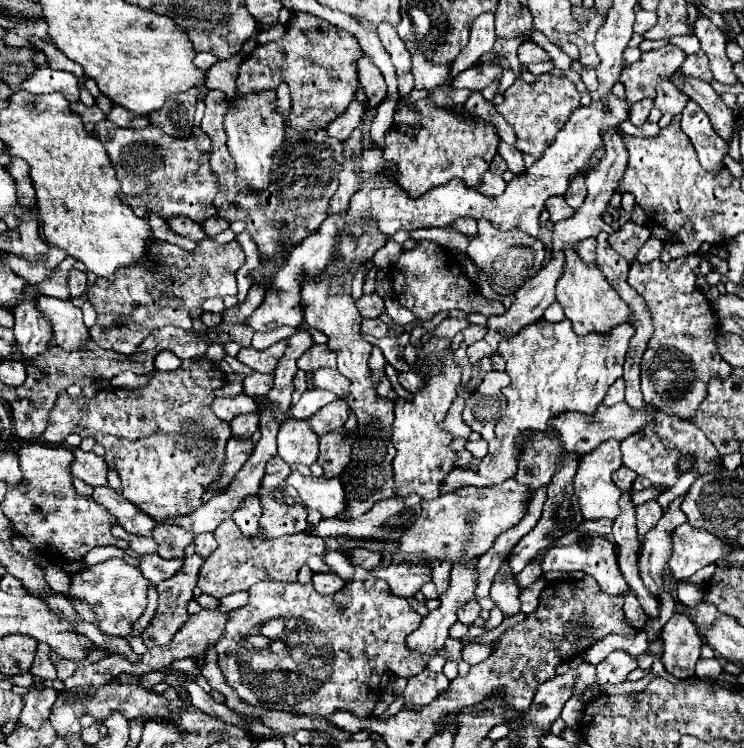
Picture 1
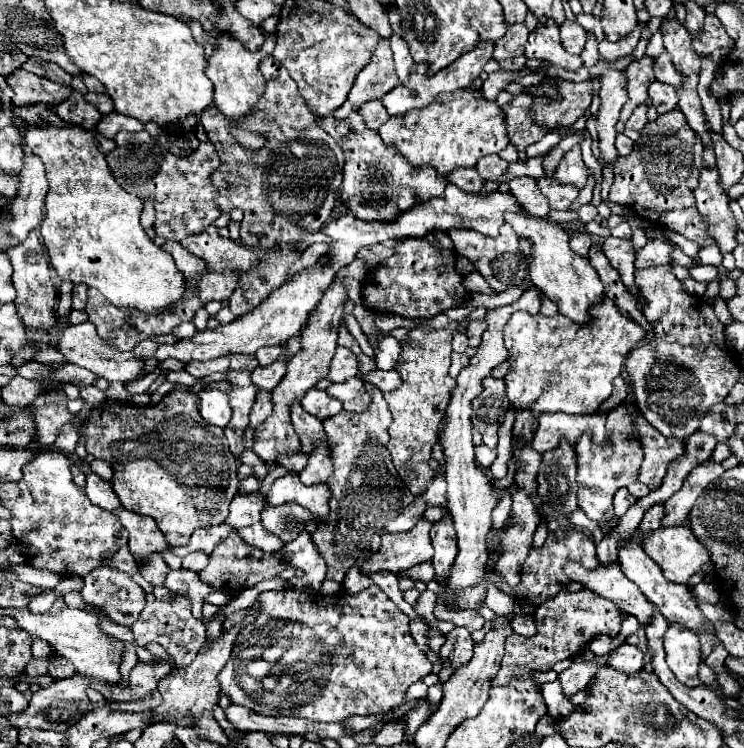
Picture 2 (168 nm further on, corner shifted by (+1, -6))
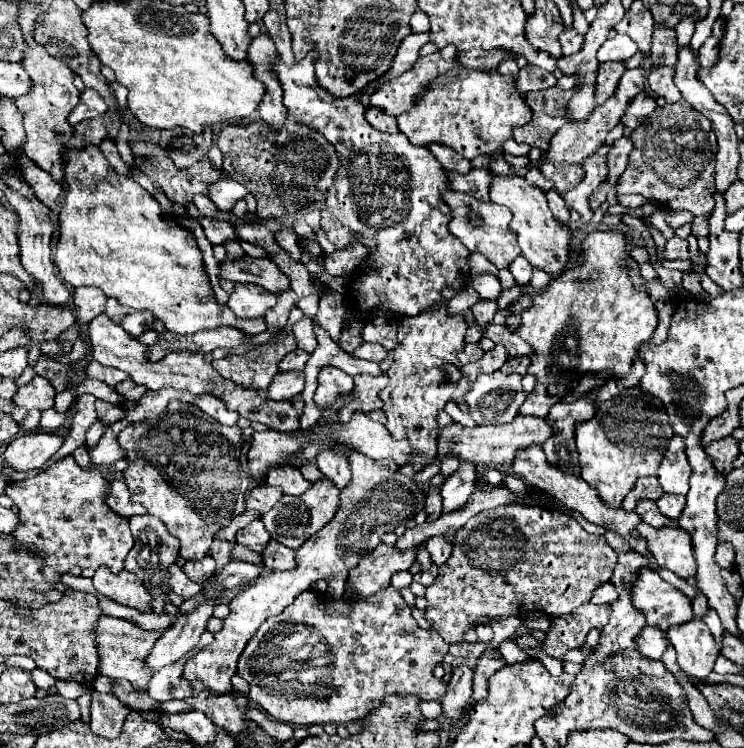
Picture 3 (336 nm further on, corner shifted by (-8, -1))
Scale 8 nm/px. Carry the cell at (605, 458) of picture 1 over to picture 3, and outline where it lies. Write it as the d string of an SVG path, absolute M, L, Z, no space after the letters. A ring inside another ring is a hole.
M639 387L625 389L619 397L609 399L601 403L593 415L593 419L581 423L575 427L575 441L577 441L577 451L579 451L579 463L581 463L581 477L599 493L601 501L609 509L619 509L623 497L629 493L629 489L635 485L639 477L655 475L661 453L667 447L667 441L671 441L673 431L669 425L667 411L663 409L663 403L649 395L643 393Z

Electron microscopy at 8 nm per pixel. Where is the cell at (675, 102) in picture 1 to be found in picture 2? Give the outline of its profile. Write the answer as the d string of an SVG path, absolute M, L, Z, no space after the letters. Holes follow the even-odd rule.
M656 80L654 84L650 84L648 96L650 96L650 104L656 106L658 114L670 112L670 110L674 110L676 104L678 104L678 96L676 96L674 86L666 86L664 82L658 82L658 80Z

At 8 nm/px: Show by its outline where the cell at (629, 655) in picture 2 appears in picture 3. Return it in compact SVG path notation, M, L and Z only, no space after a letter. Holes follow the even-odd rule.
M645 627L643 633L639 633L639 637L635 639L637 643L637 651L643 653L643 657L647 659L661 659L665 647L667 647L667 637L663 631L655 629L655 627Z

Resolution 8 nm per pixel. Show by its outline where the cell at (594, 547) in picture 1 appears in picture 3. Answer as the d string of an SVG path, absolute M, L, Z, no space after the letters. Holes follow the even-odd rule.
M641 569L627 593L635 609L645 615L647 625L661 631L695 617L689 599L679 589L665 583L653 569Z

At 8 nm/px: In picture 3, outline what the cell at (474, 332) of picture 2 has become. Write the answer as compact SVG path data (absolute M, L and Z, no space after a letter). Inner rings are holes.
M479 301L479 303L475 303L473 305L473 315L475 315L475 319L477 319L477 323L479 325L483 325L483 327L487 327L491 321L493 321L493 315L497 313L497 305L495 305L495 301Z

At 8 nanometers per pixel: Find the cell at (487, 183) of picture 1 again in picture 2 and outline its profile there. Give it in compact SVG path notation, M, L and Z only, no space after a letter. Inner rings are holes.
M454 170L454 174L450 174L448 182L458 186L460 190L466 190L472 194L478 194L484 184L484 180L480 178L480 174L476 170Z

